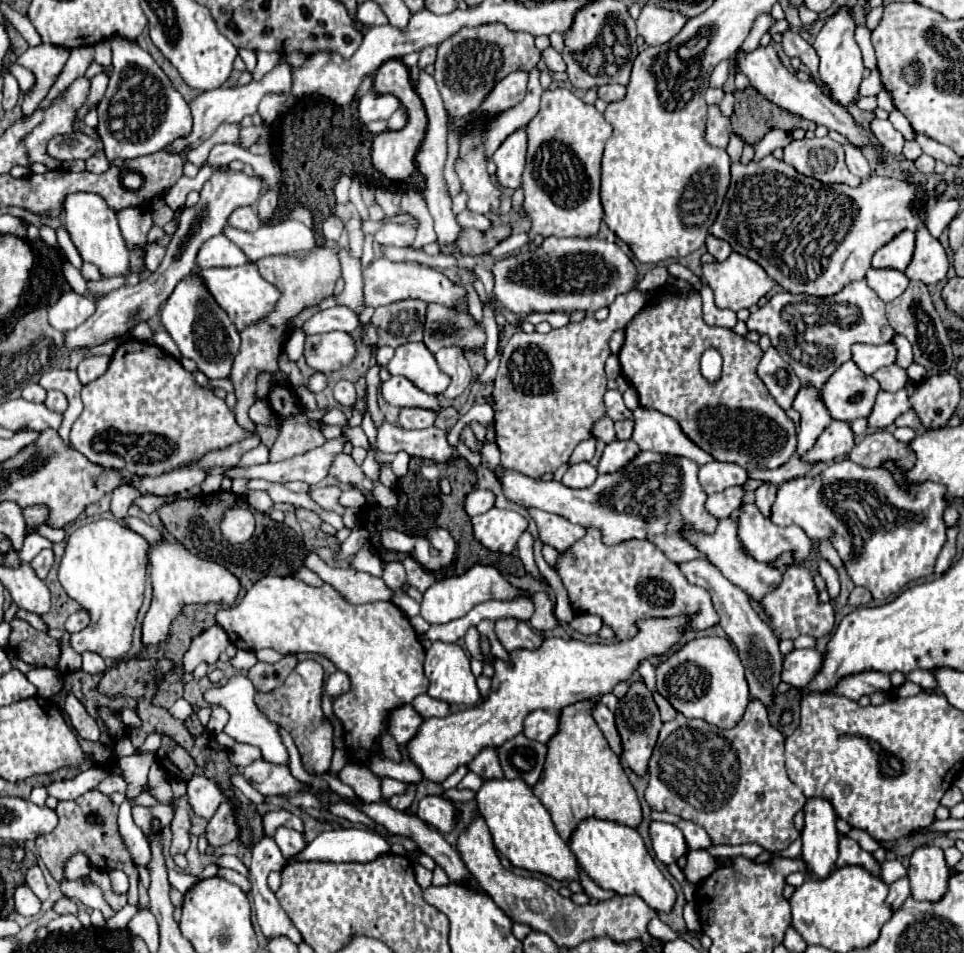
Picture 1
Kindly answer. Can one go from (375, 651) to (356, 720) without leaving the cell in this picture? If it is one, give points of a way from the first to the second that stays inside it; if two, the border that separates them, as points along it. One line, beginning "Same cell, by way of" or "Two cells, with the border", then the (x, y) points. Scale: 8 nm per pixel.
Same cell, by way of (366, 683), (360, 692)

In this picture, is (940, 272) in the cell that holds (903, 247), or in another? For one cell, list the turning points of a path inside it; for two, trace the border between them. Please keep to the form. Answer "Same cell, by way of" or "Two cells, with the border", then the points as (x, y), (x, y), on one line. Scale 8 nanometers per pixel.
Two cells, with the border (904, 271), (907, 269), (907, 266), (909, 266), (911, 260), (913, 259), (913, 254), (916, 246), (916, 231)

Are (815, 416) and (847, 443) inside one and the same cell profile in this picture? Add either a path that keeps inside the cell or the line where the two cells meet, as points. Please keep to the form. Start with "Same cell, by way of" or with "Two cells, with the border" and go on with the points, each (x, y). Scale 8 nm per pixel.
Two cells, with the border (802, 457), (809, 450), (813, 449), (823, 430), (834, 419)

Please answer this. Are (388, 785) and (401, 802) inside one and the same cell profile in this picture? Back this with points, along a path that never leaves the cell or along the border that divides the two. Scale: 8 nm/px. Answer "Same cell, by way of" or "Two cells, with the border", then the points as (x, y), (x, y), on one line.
Two cells, with the border (386, 799), (392, 798), (397, 794), (404, 794), (405, 790), (410, 785)

